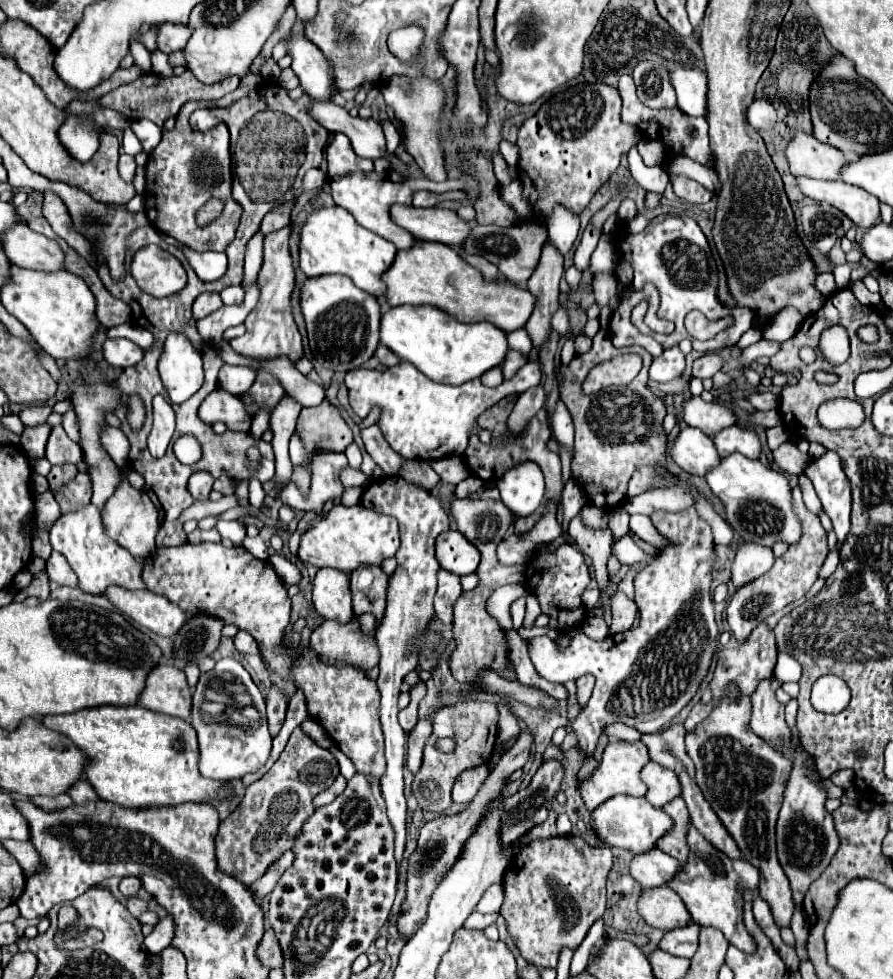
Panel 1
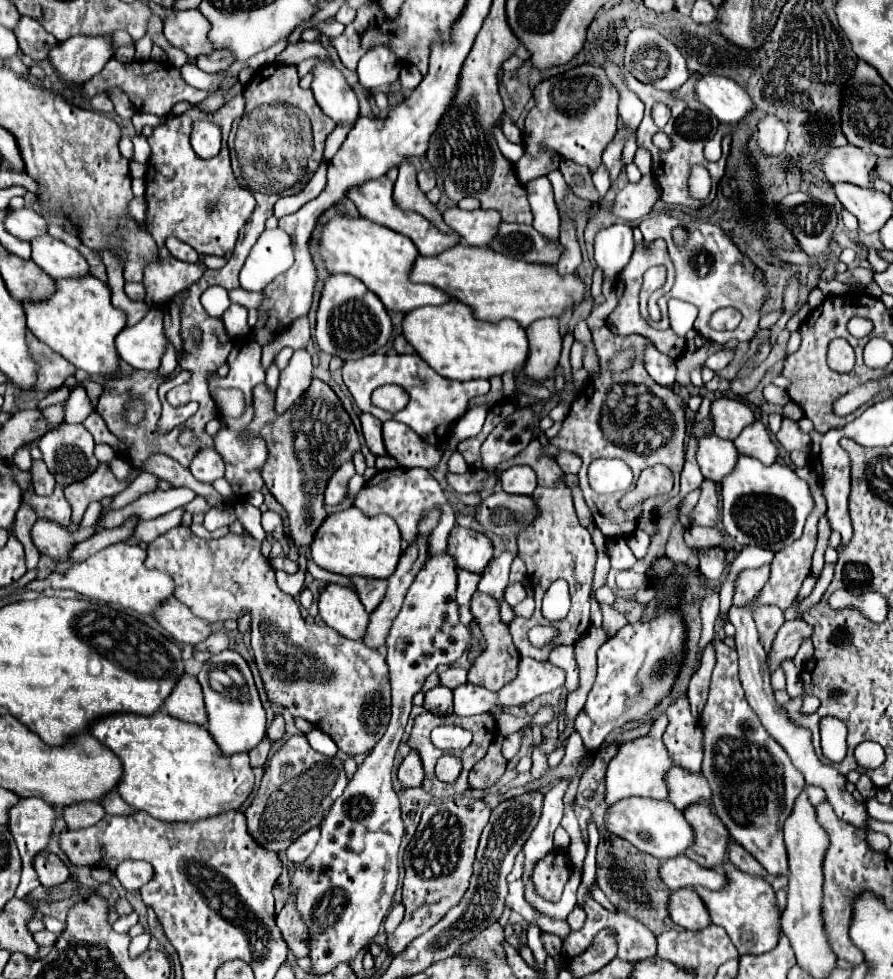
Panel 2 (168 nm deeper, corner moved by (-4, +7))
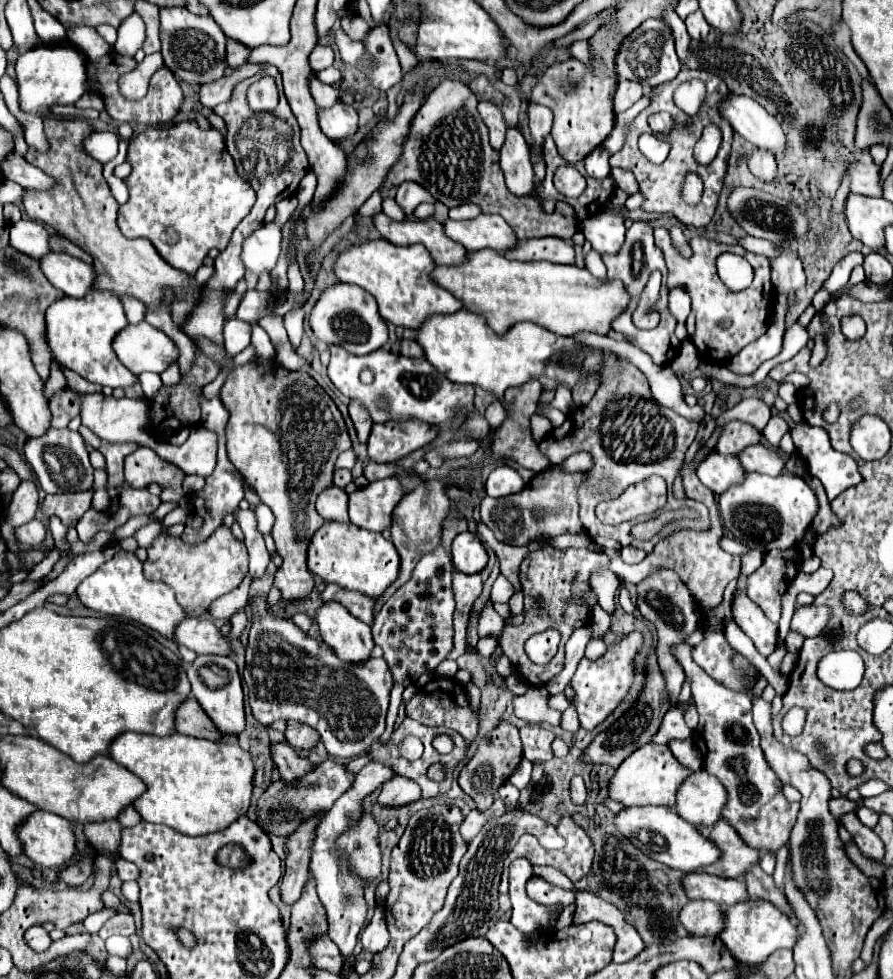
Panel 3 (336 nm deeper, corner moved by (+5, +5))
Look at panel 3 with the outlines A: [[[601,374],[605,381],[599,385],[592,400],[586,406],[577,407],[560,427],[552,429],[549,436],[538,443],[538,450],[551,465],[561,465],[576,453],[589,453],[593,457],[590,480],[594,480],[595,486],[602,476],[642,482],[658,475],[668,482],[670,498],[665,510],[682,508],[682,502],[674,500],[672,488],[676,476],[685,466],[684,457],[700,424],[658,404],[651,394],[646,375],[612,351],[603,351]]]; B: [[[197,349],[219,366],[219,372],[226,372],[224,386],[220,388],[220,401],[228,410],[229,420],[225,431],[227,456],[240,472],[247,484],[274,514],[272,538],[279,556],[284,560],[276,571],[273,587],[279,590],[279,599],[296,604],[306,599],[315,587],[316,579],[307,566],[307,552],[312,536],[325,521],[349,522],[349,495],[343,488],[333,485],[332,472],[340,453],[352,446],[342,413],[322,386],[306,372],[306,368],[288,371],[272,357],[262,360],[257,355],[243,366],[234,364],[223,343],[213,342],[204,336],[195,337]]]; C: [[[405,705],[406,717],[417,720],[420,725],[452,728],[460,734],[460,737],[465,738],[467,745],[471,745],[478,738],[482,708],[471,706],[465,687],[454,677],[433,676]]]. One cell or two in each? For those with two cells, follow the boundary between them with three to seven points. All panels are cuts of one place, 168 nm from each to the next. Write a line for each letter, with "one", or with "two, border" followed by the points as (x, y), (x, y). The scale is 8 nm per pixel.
A: one
B: two, border (332, 485), (329, 484), (317, 496), (314, 502), (315, 510), (324, 521)
C: one

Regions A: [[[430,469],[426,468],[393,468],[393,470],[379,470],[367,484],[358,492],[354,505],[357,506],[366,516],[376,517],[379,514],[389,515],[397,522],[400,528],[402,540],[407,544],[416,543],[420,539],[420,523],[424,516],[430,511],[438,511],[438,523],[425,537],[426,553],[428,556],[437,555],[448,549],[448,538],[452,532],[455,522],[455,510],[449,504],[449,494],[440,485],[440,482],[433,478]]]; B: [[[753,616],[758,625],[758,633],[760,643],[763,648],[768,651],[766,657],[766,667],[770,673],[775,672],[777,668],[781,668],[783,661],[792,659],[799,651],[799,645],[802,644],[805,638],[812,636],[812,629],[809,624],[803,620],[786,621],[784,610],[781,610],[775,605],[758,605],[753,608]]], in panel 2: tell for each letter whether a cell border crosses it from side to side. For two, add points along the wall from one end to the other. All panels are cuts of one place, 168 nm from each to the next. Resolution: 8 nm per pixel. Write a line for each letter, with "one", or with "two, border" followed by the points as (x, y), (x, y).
A: one
B: two, border (786, 621), (776, 631), (769, 645), (769, 651)

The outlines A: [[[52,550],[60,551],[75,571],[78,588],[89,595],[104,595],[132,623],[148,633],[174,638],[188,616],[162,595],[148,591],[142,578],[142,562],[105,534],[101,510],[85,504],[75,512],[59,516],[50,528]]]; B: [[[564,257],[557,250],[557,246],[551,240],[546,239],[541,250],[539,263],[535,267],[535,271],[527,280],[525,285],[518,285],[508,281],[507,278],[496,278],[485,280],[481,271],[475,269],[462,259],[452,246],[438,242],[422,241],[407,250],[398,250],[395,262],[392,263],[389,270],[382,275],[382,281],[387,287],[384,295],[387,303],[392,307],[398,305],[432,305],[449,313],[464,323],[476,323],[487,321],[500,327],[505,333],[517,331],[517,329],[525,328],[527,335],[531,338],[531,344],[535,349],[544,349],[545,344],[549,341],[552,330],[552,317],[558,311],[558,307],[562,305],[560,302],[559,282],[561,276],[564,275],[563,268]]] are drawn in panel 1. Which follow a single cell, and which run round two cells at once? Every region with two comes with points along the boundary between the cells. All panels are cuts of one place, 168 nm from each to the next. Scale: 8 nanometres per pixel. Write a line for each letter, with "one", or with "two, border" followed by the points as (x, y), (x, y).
A: two, border (146, 589), (128, 590), (121, 586), (111, 585), (105, 591), (106, 595)
B: two, border (524, 285), (536, 299), (533, 303), (532, 312), (524, 325), (525, 327)

